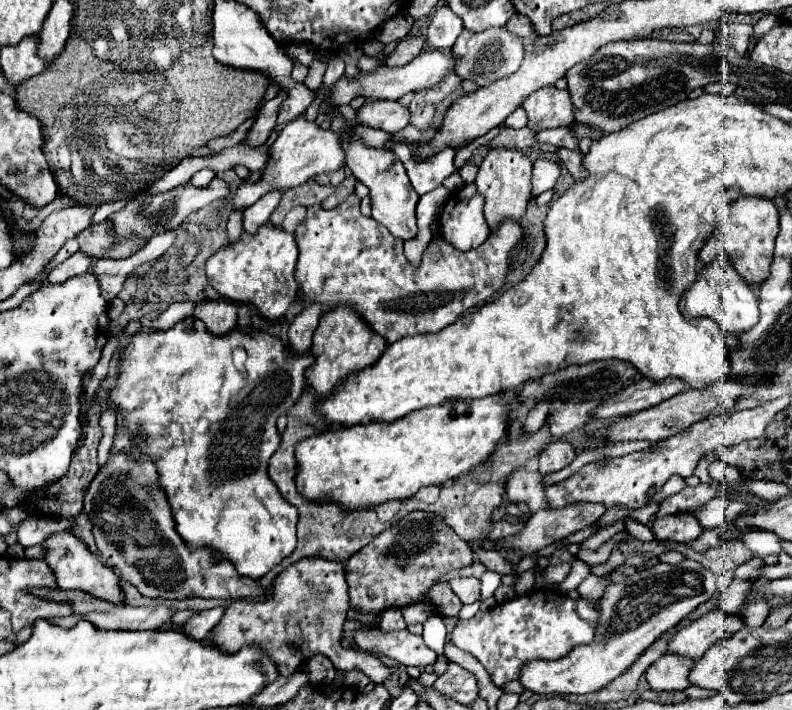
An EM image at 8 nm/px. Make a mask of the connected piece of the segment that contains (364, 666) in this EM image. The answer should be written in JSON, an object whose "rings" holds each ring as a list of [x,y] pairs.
{"rings":[[[304,558],[288,566],[272,584],[272,598],[266,602],[230,602],[218,626],[210,634],[212,646],[226,654],[236,654],[244,646],[258,646],[268,658],[276,660],[282,676],[296,672],[308,658],[322,654],[334,662],[338,670],[360,670],[374,684],[384,684],[390,670],[372,654],[354,648],[342,648],[342,624],[350,610],[348,584],[344,566],[324,558]]]}

